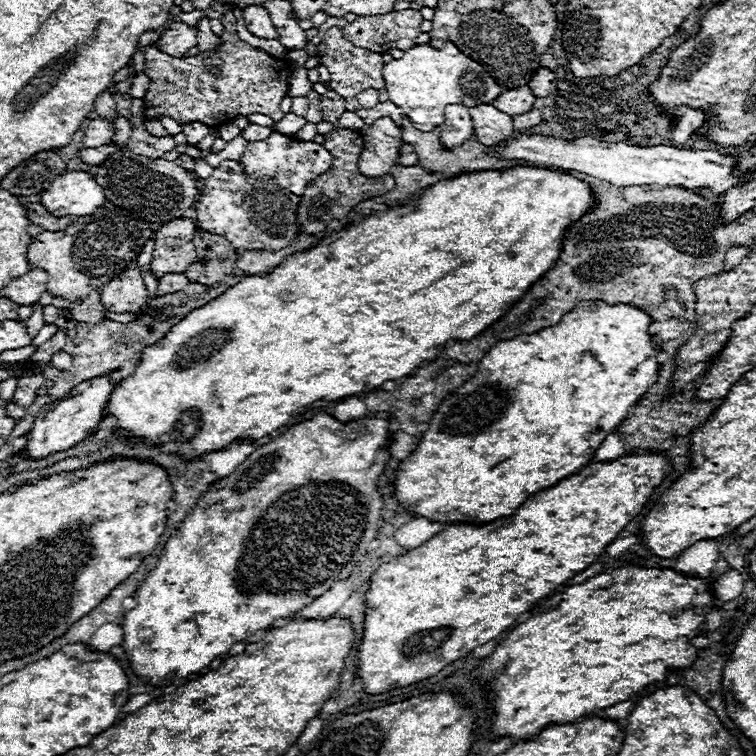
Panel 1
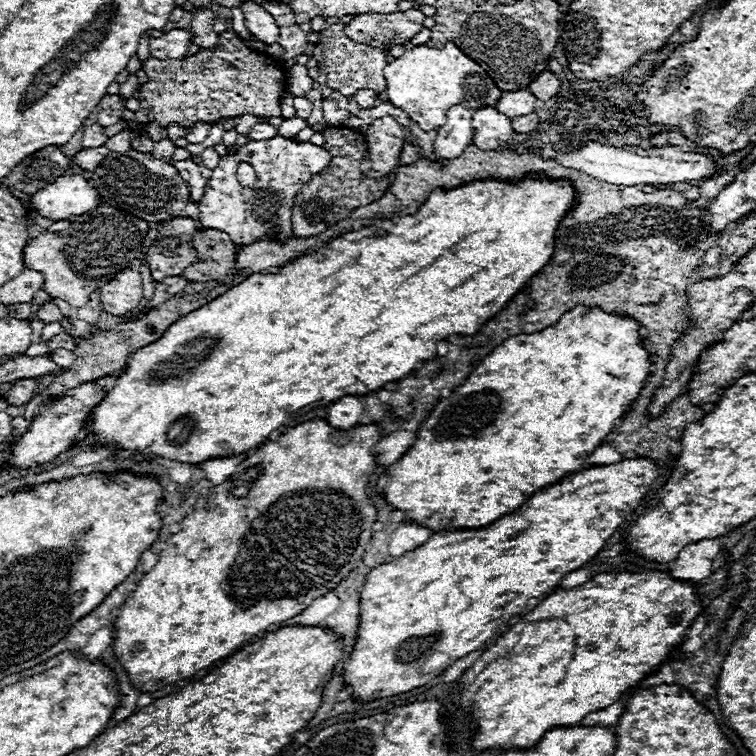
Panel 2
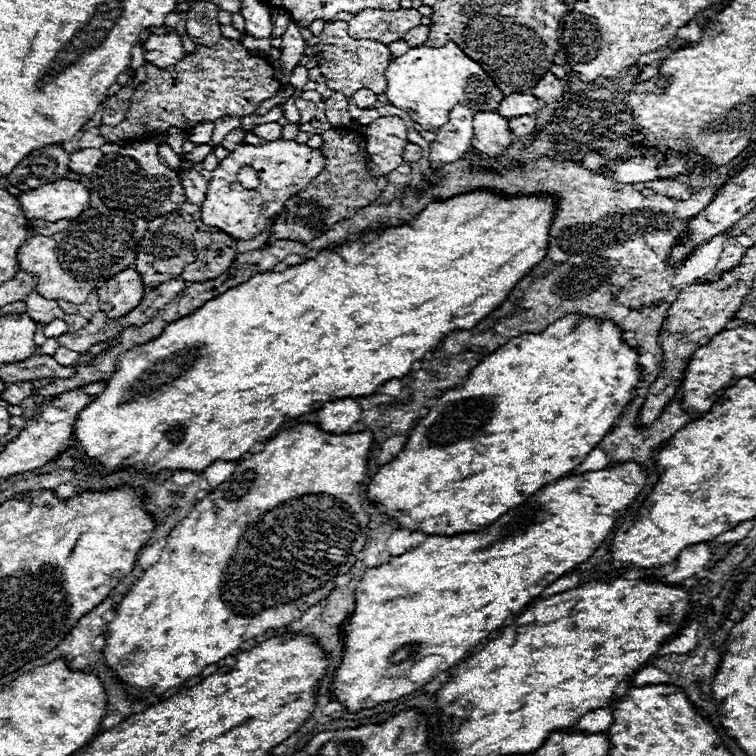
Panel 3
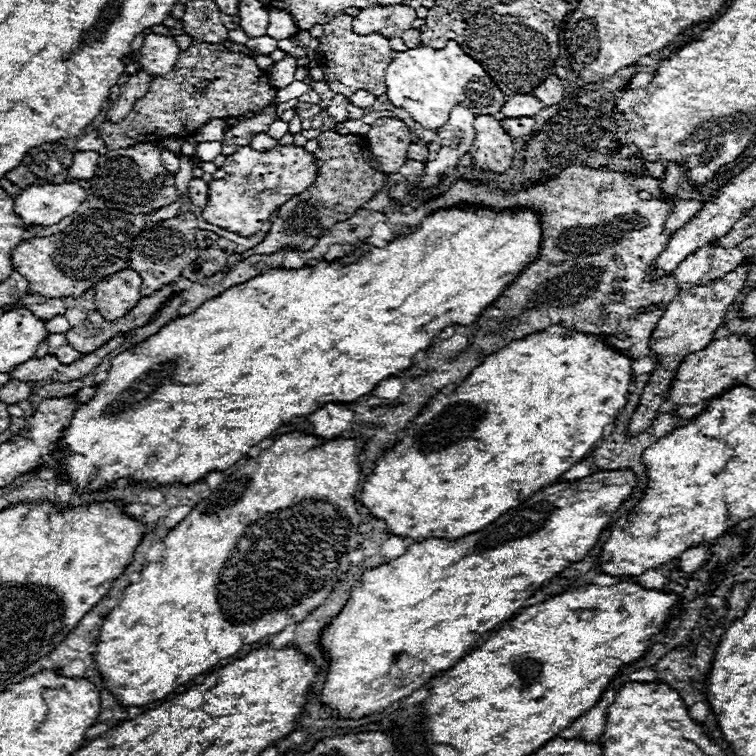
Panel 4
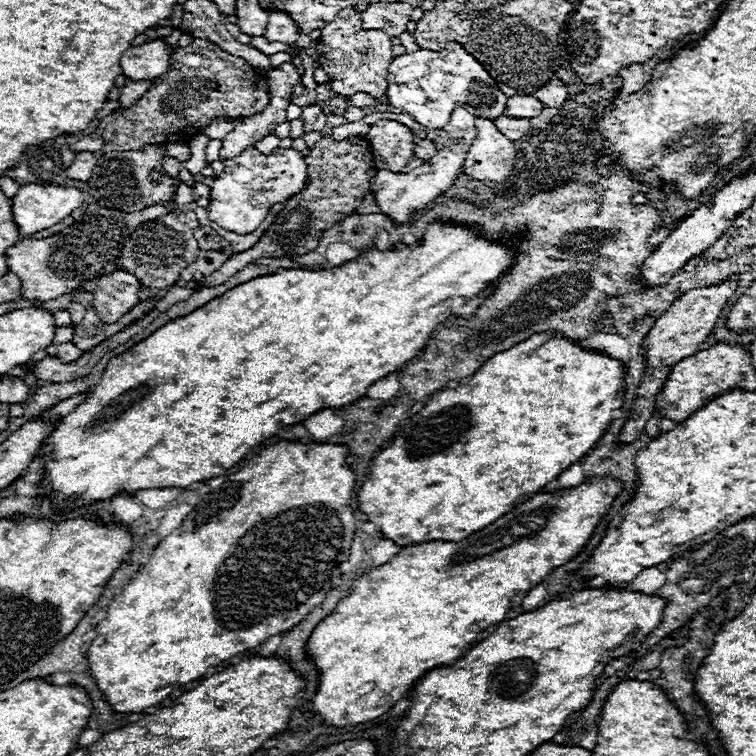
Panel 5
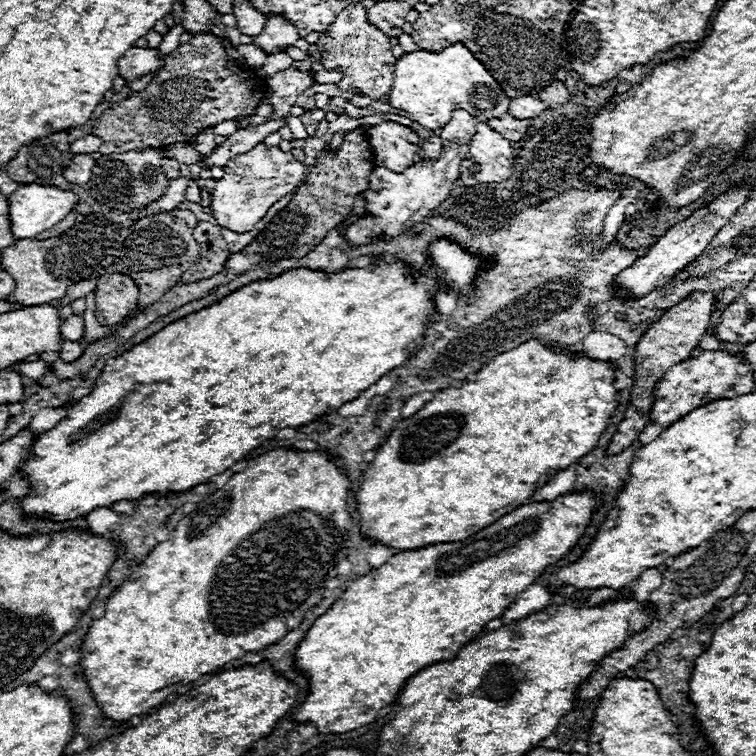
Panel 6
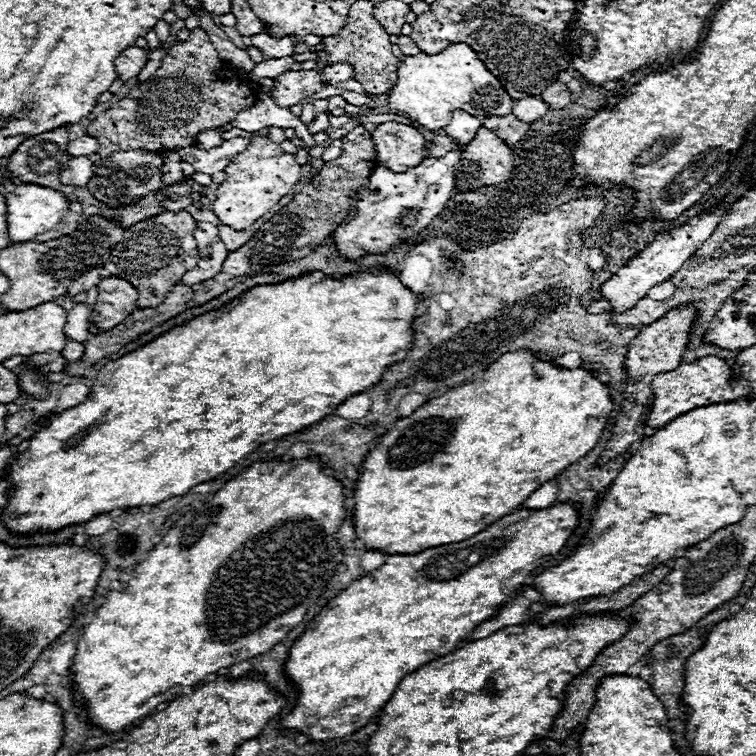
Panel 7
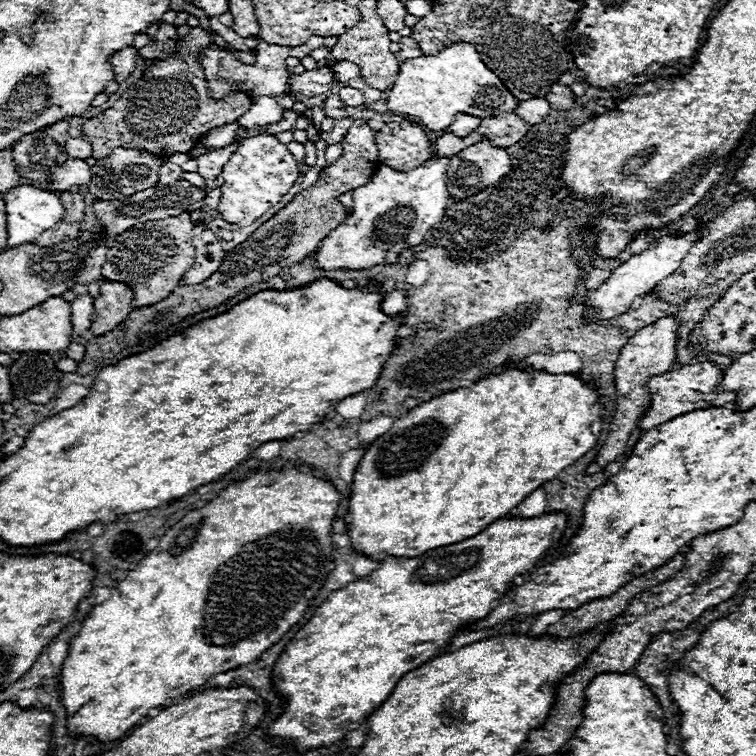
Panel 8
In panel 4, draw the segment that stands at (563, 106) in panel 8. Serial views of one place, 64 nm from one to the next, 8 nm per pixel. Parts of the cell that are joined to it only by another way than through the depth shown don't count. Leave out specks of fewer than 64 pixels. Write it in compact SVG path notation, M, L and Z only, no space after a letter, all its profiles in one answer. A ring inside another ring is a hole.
M548 76L532 94L538 100L542 100L546 106L554 106L554 104L558 104L564 98L562 80L558 76Z

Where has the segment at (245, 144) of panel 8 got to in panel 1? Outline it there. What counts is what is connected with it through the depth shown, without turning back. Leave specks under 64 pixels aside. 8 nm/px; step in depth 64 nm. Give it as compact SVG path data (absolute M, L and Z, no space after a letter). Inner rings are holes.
M272 132L272 136L248 142L238 160L224 160L212 176L202 182L196 210L196 226L204 232L226 236L238 250L278 252L290 246L298 232L296 208L304 188L328 172L330 152L316 142L302 142L294 136Z

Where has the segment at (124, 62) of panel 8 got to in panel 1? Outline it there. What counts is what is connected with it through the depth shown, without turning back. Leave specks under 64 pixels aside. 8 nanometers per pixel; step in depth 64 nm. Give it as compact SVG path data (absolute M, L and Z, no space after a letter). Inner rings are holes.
M172 22L164 34L160 36L160 40L156 40L156 46L170 56L184 56L190 48L194 48L198 44L198 36L196 36L196 28L188 26L186 22Z

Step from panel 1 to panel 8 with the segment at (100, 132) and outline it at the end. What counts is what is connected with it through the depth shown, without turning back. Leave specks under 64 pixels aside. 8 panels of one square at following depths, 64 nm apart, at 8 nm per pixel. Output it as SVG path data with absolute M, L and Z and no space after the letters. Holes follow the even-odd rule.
M68 138L64 148L70 158L84 158L86 160L92 156L92 144L84 138Z

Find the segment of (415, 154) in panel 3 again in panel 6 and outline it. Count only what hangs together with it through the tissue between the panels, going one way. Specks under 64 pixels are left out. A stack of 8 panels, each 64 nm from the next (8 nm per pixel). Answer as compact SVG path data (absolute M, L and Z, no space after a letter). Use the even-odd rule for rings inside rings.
M432 136L428 140L422 140L420 152L422 152L424 158L436 158L436 154L442 152L442 138L440 136Z

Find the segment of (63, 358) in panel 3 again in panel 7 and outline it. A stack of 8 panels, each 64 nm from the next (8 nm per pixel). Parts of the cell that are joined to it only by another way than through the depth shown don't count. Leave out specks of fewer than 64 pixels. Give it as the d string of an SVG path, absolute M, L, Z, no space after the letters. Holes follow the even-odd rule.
M68 340L68 342L66 342L66 346L64 346L64 350L62 350L60 354L62 354L62 358L64 358L64 360L72 362L72 360L76 360L76 358L82 358L82 354L84 354L84 346L82 346L80 342Z

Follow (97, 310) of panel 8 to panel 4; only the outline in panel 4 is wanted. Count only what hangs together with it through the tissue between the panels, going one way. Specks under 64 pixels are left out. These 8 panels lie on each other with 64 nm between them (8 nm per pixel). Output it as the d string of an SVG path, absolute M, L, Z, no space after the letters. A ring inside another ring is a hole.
M130 268L100 280L94 288L98 312L104 314L104 318L120 318L120 314L128 314L128 310L142 298L140 286L140 276Z

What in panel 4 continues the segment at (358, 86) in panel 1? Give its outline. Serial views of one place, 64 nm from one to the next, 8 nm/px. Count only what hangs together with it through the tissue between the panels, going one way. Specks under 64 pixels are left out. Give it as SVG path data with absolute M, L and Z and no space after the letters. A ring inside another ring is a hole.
M336 14L336 18L324 24L324 32L318 38L320 44L316 46L316 62L324 72L324 82L336 94L352 96L356 90L370 90L374 96L386 94L384 72L388 62L392 60L392 50L388 38L380 34L358 36L352 32L352 16Z

